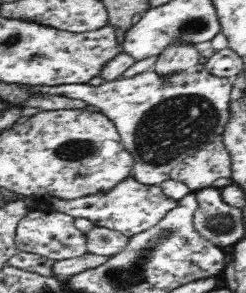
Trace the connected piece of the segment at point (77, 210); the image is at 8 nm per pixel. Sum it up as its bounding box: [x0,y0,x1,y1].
[43,176,178,238]

